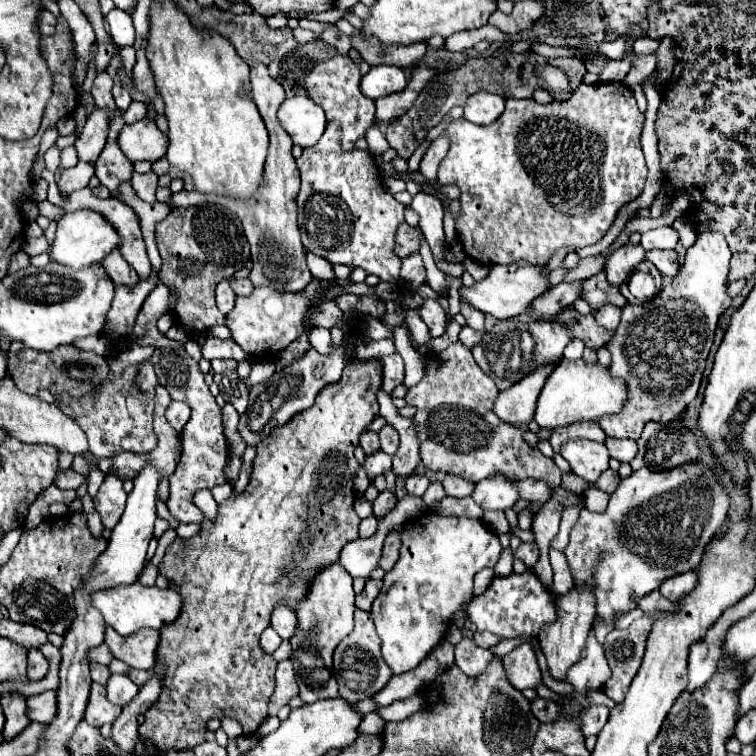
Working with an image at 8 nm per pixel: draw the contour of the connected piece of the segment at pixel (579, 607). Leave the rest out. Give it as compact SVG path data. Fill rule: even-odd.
M571 589L567 595L557 599L557 619L555 619L555 623L545 625L541 635L537 637L539 643L541 643L541 649L547 657L549 673L551 673L553 679L565 681L569 667L573 667L581 659L581 651L585 647L585 639L589 637L589 629L593 625L595 613L597 613L595 611L595 599L589 591L579 593L577 589Z

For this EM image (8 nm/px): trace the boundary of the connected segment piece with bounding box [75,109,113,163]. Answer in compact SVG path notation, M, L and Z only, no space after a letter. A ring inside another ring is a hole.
M93 111L85 123L81 137L75 141L75 149L81 161L95 161L105 147L105 139L109 135L109 115L113 111Z

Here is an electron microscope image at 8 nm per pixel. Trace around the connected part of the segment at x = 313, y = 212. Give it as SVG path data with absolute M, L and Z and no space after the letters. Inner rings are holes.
M327 123L327 129L319 143L315 147L303 149L303 155L297 159L297 167L301 173L301 191L297 195L297 205L303 247L305 251L327 259L331 265L341 263L351 269L361 267L367 271L367 275L377 275L381 281L397 281L403 259L395 253L395 235L397 227L405 221L405 205L395 201L395 197L385 191L373 155L361 149L343 153L339 139L339 125Z

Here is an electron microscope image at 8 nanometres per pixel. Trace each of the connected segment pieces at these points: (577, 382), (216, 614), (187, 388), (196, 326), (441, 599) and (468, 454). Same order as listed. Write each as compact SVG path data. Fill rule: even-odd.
M561 359L561 363L553 369L553 373L547 377L541 389L541 395L537 399L535 421L539 427L545 429L565 427L583 419L597 421L605 413L617 413L625 399L625 383L621 379L611 377L609 369L601 367L599 363L585 363L583 359Z
M377 357L347 365L339 383L325 387L313 407L297 413L287 425L273 429L271 435L257 445L247 489L219 505L219 517L213 521L215 527L211 531L201 529L189 539L177 537L167 547L159 563L159 573L167 577L169 589L179 591L183 605L181 615L161 627L155 673L161 673L165 681L159 699L145 713L145 723L139 727L139 733L149 737L159 751L191 749L203 743L207 721L213 717L221 719L227 715L237 719L245 735L257 733L257 727L267 719L269 697L275 691L277 661L261 649L259 637L271 625L271 611L277 601L289 599L291 595L291 607L295 607L313 575L321 567L335 563L345 543L359 537L361 519L353 509L353 477L357 473L353 449L359 443L359 435L379 413L375 397L379 387L381 361L377 361ZM295 569L303 569L303 583L299 583L299 571Z
M157 349L151 357L155 365L155 373L161 381L161 385L169 391L171 399L185 401L191 407L191 419L187 421L181 441L183 441L183 453L179 459L179 465L173 475L169 475L171 483L171 497L167 501L167 507L175 519L181 523L197 523L201 525L205 521L203 511L193 503L193 497L201 489L213 489L217 485L225 483L225 465L229 459L229 447L223 433L223 421L221 421L221 407L215 403L215 397L211 395L203 373L199 369L199 363L187 355L185 349Z
M203 203L191 207L175 207L165 221L157 225L157 245L163 259L159 279L165 283L171 293L177 297L175 319L185 329L189 339L205 335L215 325L225 325L225 315L215 305L215 287L223 279L231 279L235 271L239 271L249 261L249 243L243 233L243 225L239 217L219 203Z
M423 513L419 519L413 519L399 527L403 535L401 545L401 557L395 563L395 567L385 573L383 581L387 583L371 607L371 617L375 621L377 635L381 639L381 653L393 675L407 673L415 669L437 643L443 641L447 631L447 621L455 611L463 607L473 597L473 577L477 571L485 567L495 567L501 543L497 533L481 519L469 519L469 517L443 517L437 513Z
M461 341L449 345L445 351L427 351L425 375L405 395L407 405L417 407L413 425L421 441L423 467L435 473L457 475L471 483L501 473L511 481L533 477L545 481L551 489L561 487L563 473L555 461L539 453L537 447L529 447L523 441L519 427L503 423L493 413L497 393L497 385L485 377L477 367L471 349Z

